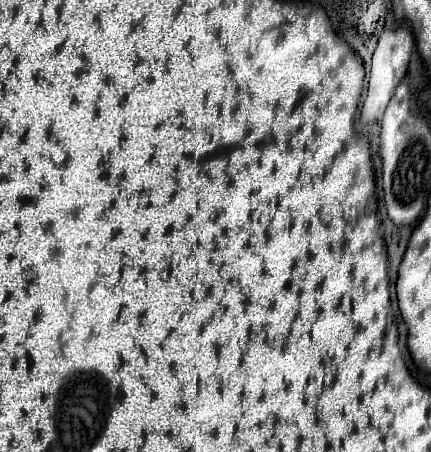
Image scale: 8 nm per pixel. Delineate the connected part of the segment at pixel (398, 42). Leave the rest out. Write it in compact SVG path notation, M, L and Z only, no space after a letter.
M399 27L399 29L385 29L377 41L377 47L375 47L375 53L373 53L373 63L371 63L371 73L369 73L369 89L367 89L367 97L363 101L363 111L361 111L361 119L363 123L367 121L373 121L373 119L381 119L385 109L387 109L387 103L391 101L397 85L401 83L405 71L407 71L407 65L409 65L409 57L411 57L411 51L413 51L413 45L415 45L415 39L413 39L413 33L409 27Z

